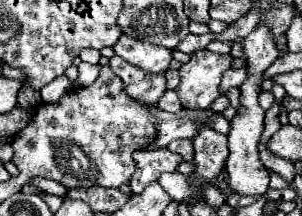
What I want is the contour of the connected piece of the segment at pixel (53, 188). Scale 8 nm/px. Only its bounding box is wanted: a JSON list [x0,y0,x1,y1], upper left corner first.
[28,178,66,196]

